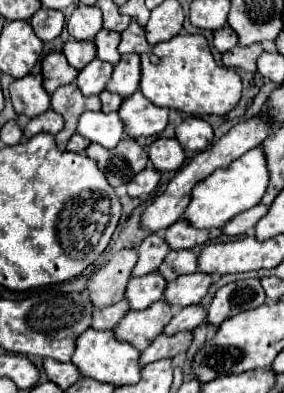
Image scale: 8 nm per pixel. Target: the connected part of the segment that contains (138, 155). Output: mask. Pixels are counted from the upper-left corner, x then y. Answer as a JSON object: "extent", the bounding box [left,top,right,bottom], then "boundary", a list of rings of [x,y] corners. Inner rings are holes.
{"extent":[87,136,147,188],"boundary":[[[125,136],[115,148],[107,150],[101,144],[89,144],[87,156],[97,160],[99,170],[105,174],[113,188],[127,184],[137,172],[141,172],[147,162],[147,150],[137,144],[135,138]]]}

